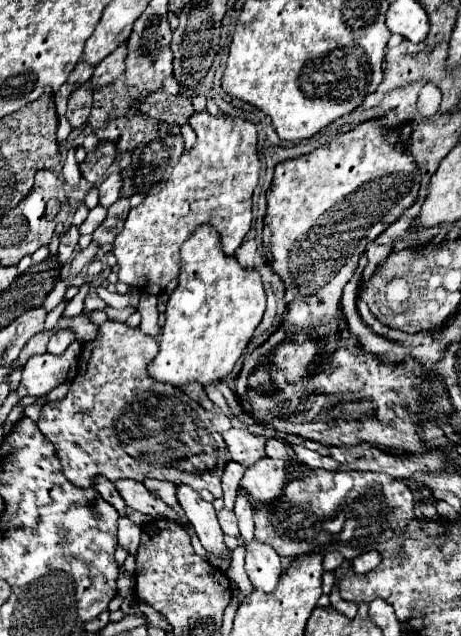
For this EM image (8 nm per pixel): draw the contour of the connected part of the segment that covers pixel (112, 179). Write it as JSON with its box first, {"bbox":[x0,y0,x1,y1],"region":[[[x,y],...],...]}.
{"bbox":[97,153,129,209],"region":[[[129,153],[123,157],[123,161],[121,161],[121,167],[115,171],[115,173],[111,173],[109,177],[105,177],[103,181],[101,181],[101,185],[97,187],[99,189],[99,205],[101,207],[105,207],[105,209],[109,209],[117,199],[119,199],[119,187],[121,187],[121,169],[125,167],[125,165],[129,165]]]}

